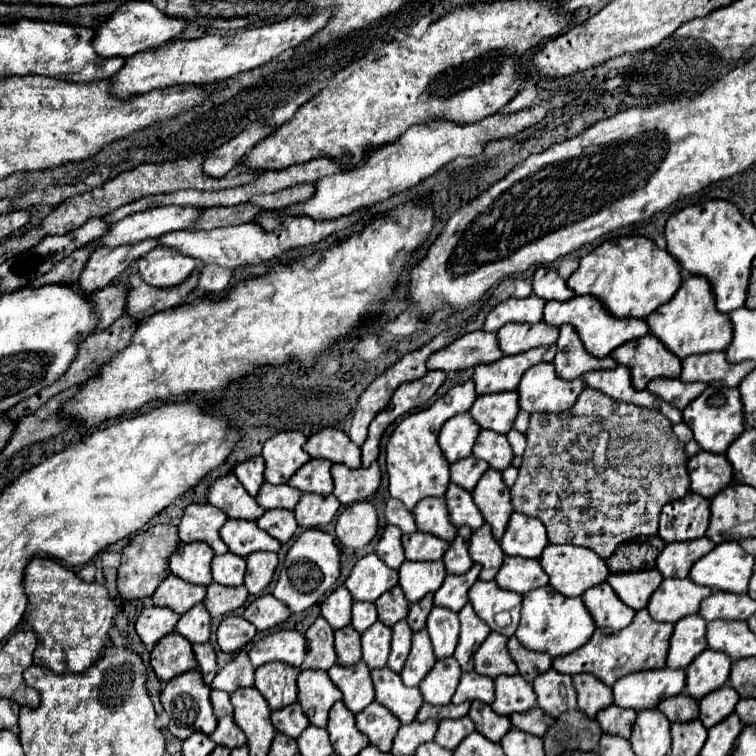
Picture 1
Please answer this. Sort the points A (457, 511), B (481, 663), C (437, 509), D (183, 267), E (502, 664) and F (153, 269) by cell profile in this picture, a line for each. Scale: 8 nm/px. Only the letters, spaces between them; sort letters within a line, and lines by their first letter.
A
B E
C
D F

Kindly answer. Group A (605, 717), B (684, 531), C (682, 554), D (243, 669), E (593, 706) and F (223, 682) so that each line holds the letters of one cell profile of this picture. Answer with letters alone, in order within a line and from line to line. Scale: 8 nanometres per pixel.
A
B
C
D F
E

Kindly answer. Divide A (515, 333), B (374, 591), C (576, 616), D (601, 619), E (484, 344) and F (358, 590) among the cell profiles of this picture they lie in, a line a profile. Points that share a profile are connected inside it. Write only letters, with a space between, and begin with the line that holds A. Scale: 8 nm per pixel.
A
B F
C
D
E

